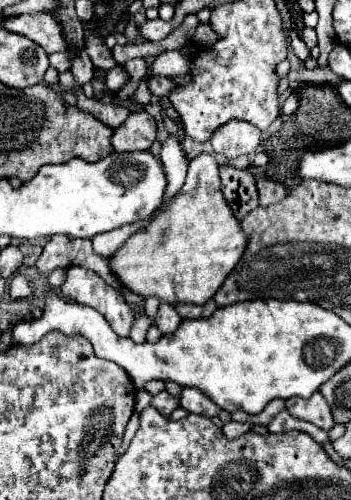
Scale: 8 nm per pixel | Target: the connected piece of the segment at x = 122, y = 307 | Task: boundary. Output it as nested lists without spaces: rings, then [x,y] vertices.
[[[70,266],[66,282],[60,286],[60,292],[70,302],[98,310],[118,336],[128,336],[136,314],[132,312],[124,296],[116,288],[108,286],[92,270],[86,270],[82,266]]]

